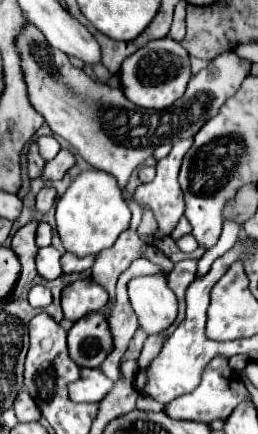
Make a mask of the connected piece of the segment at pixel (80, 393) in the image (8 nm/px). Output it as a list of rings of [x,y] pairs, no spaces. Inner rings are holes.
[[[81,368],[79,380],[69,384],[69,398],[73,402],[101,402],[111,386],[113,382],[99,368]]]

